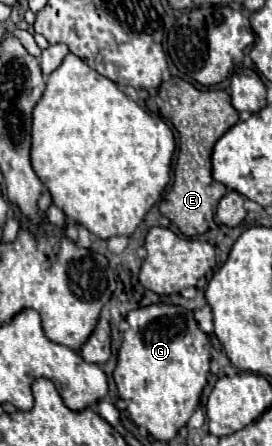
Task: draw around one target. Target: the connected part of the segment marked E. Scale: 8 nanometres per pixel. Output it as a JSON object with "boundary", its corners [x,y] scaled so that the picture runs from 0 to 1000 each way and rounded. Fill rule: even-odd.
{"boundary":[[[625,175],[596,184],[581,202],[588,260],[625,269],[662,300],[662,341],[640,377],[640,413],[588,453],[588,480],[610,484],[676,529],[735,529],[765,516],[779,498],[787,466],[831,435],[831,417],[787,408],[772,345],[794,314],[875,274],[875,251],[860,247],[846,215],[824,202],[728,202],[699,184],[662,175]]]}

